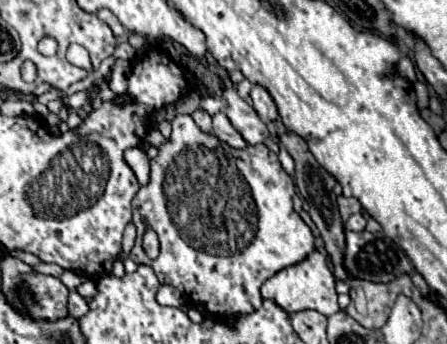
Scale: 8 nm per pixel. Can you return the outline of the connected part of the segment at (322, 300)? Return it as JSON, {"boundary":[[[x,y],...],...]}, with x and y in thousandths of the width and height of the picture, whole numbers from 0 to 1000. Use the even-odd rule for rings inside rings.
{"boundary":[[[700,730],[682,759],[629,782],[620,799],[611,799],[606,811],[597,811],[584,834],[584,863],[588,869],[606,869],[611,881],[620,881],[638,910],[655,916],[664,904],[682,904],[682,898],[705,898],[723,916],[745,916],[758,904],[758,881],[754,881],[754,846],[749,846],[749,805],[732,770],[732,747],[714,730]]]}

